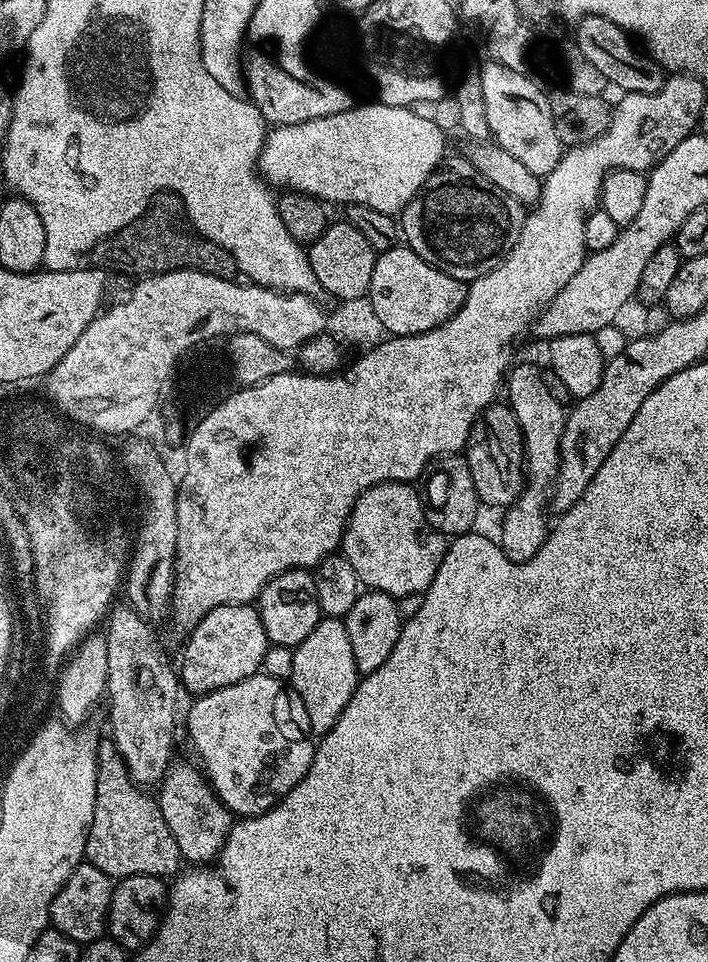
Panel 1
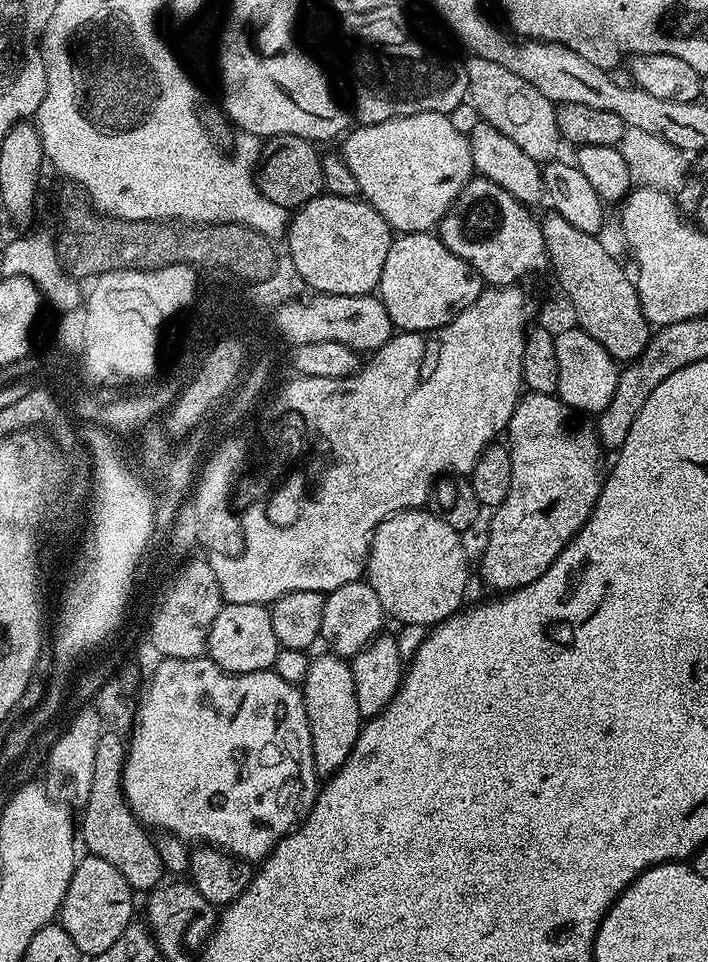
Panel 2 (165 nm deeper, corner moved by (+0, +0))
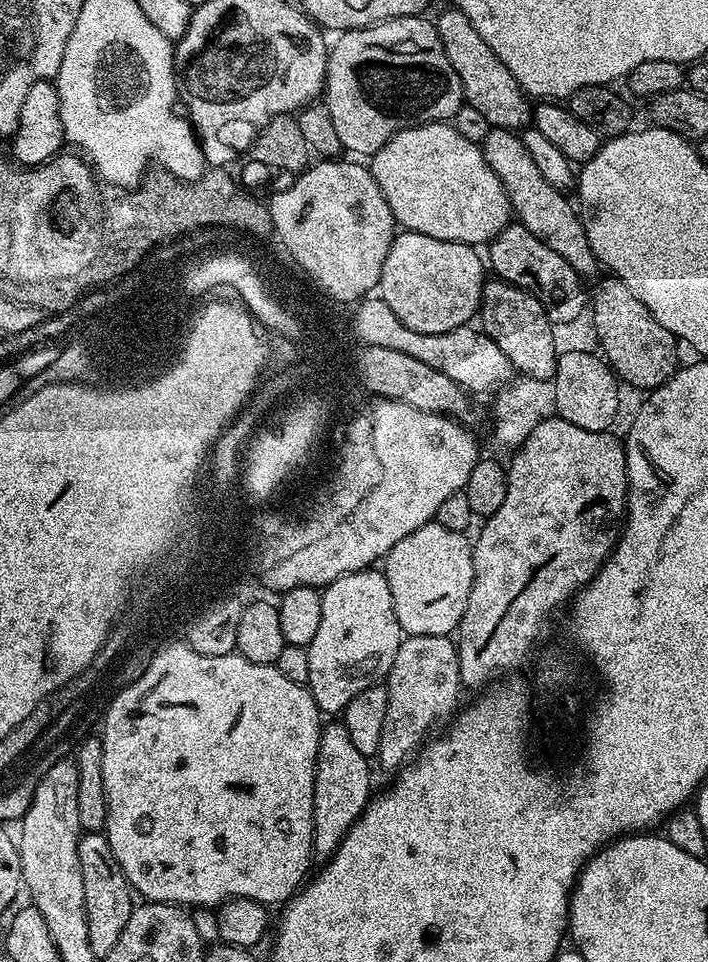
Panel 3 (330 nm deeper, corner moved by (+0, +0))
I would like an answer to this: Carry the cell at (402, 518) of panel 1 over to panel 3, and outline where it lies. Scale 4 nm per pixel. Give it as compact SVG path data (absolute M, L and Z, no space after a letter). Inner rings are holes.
M435 522L423 524L418 530L414 530L414 534L406 534L406 538L402 538L402 542L398 542L398 546L389 550L388 555L382 561L382 573L386 582L389 583L394 614L397 615L404 634L447 636L459 629L460 619L466 610L466 602L470 598L470 590L474 582L472 544L465 533L446 530L446 526Z

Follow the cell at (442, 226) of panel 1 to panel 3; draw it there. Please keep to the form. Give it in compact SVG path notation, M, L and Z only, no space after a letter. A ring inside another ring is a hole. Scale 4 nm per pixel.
M509 222L487 245L486 251L491 271L493 268L496 271L493 273L507 284L534 294L534 298L542 302L553 325L572 324L583 312L585 315L586 292L584 296L584 288L580 285L583 284L582 277L576 273L574 266L570 266L570 262L566 262L566 258L554 254L554 250L550 250L546 242L538 242L538 238L534 238L534 234L526 230L526 226L519 222Z

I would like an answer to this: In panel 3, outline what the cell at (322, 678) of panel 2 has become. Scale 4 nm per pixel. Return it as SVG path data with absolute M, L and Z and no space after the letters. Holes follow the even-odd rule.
M343 722L323 725L314 778L312 847L317 857L331 856L342 838L346 838L354 822L364 813L364 808L373 795L372 772L368 769L368 764L369 757L358 754L358 746L354 746Z

